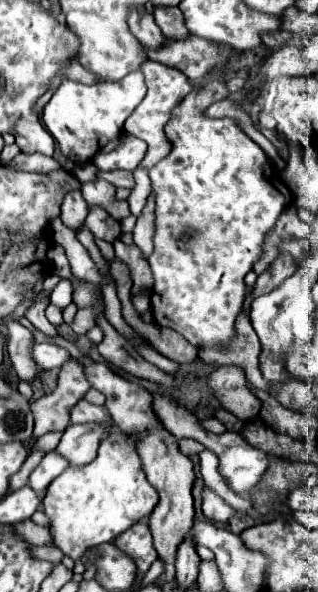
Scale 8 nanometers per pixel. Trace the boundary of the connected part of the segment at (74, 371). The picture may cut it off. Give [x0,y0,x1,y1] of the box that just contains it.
[32,359,90,437]

